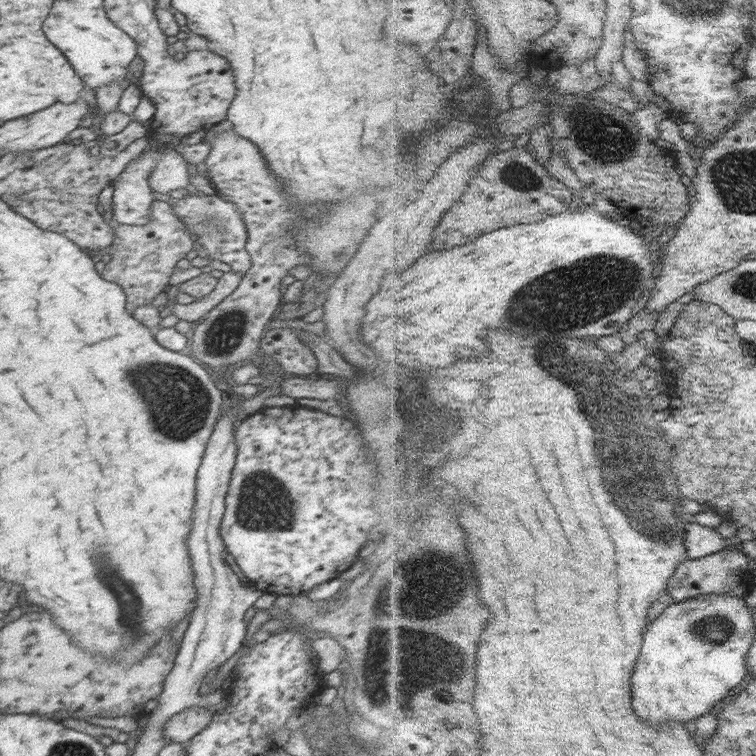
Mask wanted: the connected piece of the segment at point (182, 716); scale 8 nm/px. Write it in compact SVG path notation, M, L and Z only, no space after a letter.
M193 706L169 718L162 727L165 738L186 744L210 722L209 708Z

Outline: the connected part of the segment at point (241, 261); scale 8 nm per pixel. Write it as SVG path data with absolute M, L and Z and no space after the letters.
M197 192L177 200L176 204L172 205L172 209L185 224L187 233L204 247L208 256L228 264L231 266L232 272L238 272L244 277L252 266L246 248L248 242L247 226L237 206L234 206L231 200L228 201L227 198L222 198L218 193L206 196L202 192Z

